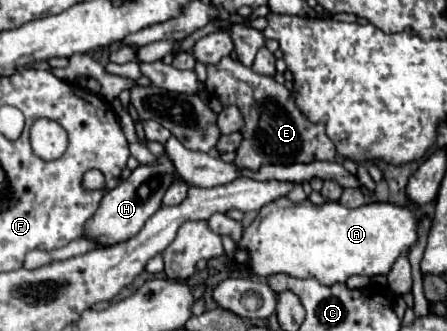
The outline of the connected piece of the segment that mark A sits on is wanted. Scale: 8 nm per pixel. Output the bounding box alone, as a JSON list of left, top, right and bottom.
[237,197,419,285]

